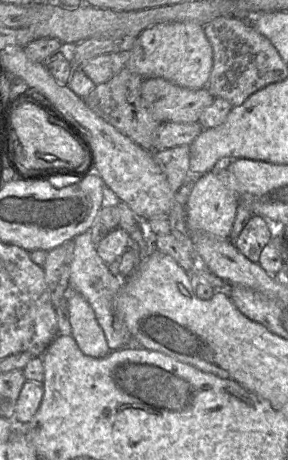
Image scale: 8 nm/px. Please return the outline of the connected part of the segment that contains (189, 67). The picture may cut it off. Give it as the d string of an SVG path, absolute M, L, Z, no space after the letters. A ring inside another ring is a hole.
M192 21L161 23L145 29L136 38L128 66L143 79L163 78L184 88L200 89L208 84L213 50L203 25Z

